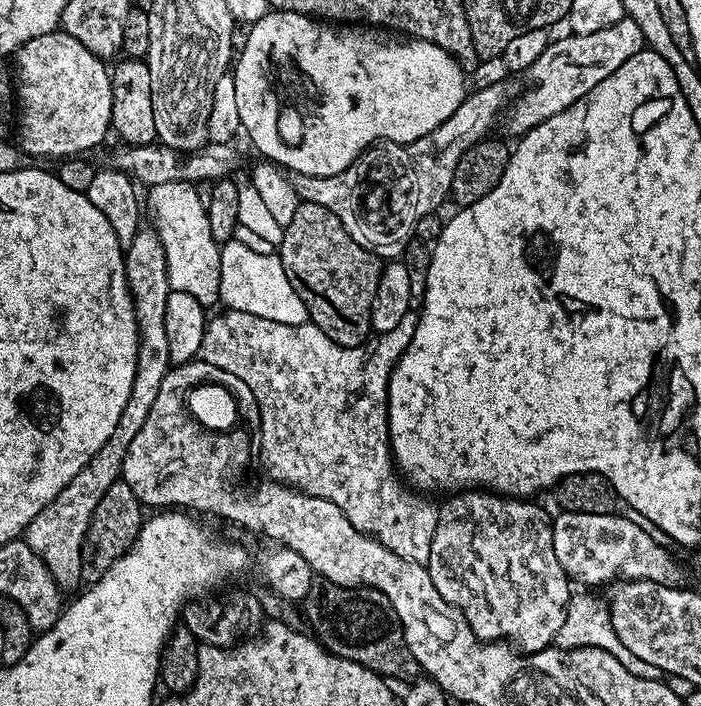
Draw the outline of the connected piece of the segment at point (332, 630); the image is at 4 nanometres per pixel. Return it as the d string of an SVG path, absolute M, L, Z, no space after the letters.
M321 579L313 583L312 589L304 595L302 607L304 616L308 619L307 627L333 656L358 662L371 672L393 681L407 681L421 675L414 654L408 652L400 621L392 611L392 603L385 600L377 588L337 586L329 580Z

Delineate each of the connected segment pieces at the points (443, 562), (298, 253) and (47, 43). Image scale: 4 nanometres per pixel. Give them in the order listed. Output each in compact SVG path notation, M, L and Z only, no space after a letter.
M461 490L449 495L445 500L448 501L444 505L441 503L438 508L434 542L430 542L430 558L426 565L438 594L442 594L442 598L446 598L446 602L450 602L465 616L469 626L474 630L476 639L480 642L500 642L505 640L511 642L517 649L523 650L525 653L537 652L542 648L549 647L555 641L558 630L562 630L562 622L566 622L566 610L570 599L570 591L568 592L570 577L558 562L554 542L552 541L552 525L549 517L544 517L543 510L538 505L532 504L536 502L531 499L509 498L487 490Z
M300 202L294 211L294 218L290 224L284 226L284 237L278 245L278 255L282 266L288 275L289 285L294 289L294 294L298 298L302 298L302 302L308 311L309 321L317 324L318 327L326 334L326 338L333 340L335 344L340 344L344 348L357 348L360 344L365 344L370 338L372 332L372 307L374 306L374 294L378 294L378 282L380 281L381 261L372 252L366 251L362 246L358 246L358 242L350 234L346 234L346 226L342 226L342 222L338 222L338 218L334 214L330 214L330 210L326 210L326 206L316 206L314 204L305 204Z
M50 30L41 36L32 36L30 42L26 42L21 48L17 48L14 53L16 59L16 68L20 71L20 80L18 84L18 124L21 124L18 147L25 157L28 156L56 156L55 158L71 158L81 154L88 154L91 148L96 148L104 140L104 135L109 135L112 126L112 78L110 68L105 61L98 59L78 38L66 34L62 30Z

